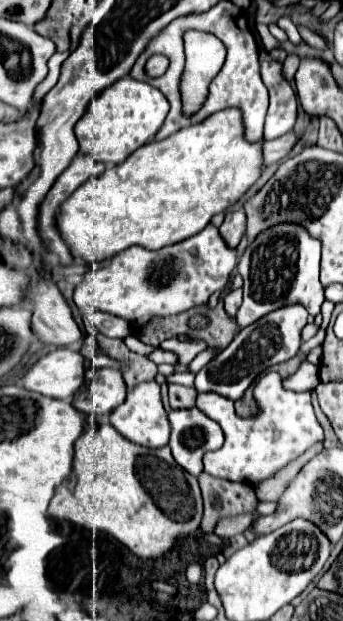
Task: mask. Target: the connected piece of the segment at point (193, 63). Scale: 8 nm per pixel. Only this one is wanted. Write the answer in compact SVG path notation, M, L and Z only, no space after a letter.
M189 30L185 34L185 70L181 74L183 114L191 116L205 100L209 82L217 76L225 62L225 46L217 36Z

